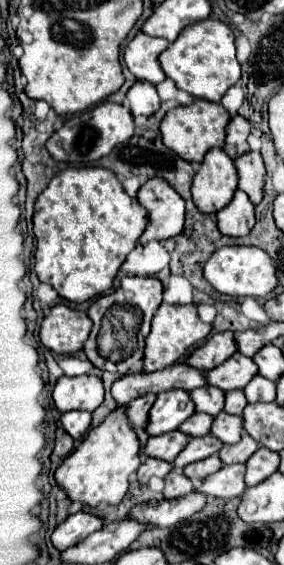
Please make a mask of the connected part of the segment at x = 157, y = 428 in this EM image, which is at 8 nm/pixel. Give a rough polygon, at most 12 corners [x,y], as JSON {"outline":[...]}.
{"outline":[[182,389],[164,391],[144,431],[176,431],[196,409]]}

